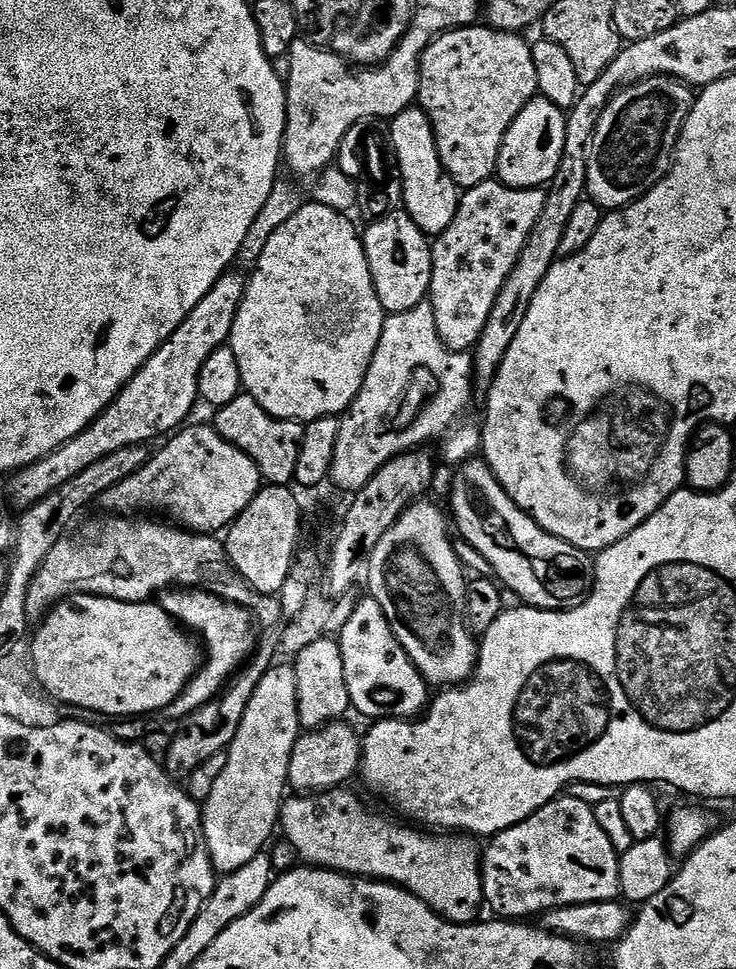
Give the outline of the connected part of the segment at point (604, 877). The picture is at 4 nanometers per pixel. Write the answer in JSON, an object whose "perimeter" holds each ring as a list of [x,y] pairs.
{"perimeter":[[[570,794],[561,795],[542,806],[530,818],[502,830],[487,841],[488,849],[482,852],[482,882],[484,904],[492,907],[497,917],[513,922],[521,918],[539,917],[541,914],[561,908],[590,902],[606,902],[620,896],[621,853],[610,846],[610,838],[598,826],[594,807]]]}

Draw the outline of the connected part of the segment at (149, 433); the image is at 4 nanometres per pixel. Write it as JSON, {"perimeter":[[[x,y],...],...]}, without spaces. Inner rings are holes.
{"perimeter":[[[236,270],[225,272],[210,294],[190,310],[182,326],[178,326],[172,337],[145,362],[144,367],[138,369],[135,378],[116,395],[112,405],[93,424],[86,426],[82,434],[70,438],[70,442],[58,446],[58,450],[19,469],[8,484],[8,496],[16,510],[42,502],[46,494],[54,494],[54,490],[70,482],[70,478],[78,478],[86,466],[94,466],[94,462],[118,450],[148,446],[159,436],[175,433],[189,419],[187,416],[192,407],[198,404],[198,378],[202,366],[206,366],[206,358],[229,343],[245,287],[245,277],[240,277]]]}

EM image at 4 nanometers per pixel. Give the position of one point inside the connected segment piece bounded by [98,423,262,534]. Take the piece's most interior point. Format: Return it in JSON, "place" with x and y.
{"place":[206,482]}

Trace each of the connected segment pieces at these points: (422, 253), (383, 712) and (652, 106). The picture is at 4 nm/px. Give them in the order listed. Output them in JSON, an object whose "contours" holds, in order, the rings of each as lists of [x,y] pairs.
{"contours":[[[[393,210],[380,219],[373,219],[368,226],[362,232],[364,253],[370,266],[372,285],[385,313],[414,310],[414,306],[425,303],[432,290],[432,244],[429,237],[403,210]]],[[[371,598],[360,600],[353,612],[346,615],[346,626],[338,633],[338,643],[342,650],[342,670],[346,670],[346,690],[350,694],[350,705],[364,716],[369,716],[369,721],[377,720],[410,720],[419,717],[429,703],[430,685],[414,662],[406,654],[402,642],[394,634],[386,614],[382,614],[382,606]]],[[[651,76],[649,80],[639,80],[628,88],[622,88],[604,107],[602,118],[588,153],[587,195],[604,210],[625,208],[640,200],[672,169],[676,154],[676,143],[680,141],[680,131],[685,118],[690,114],[694,92],[682,80],[673,76]]]]}

